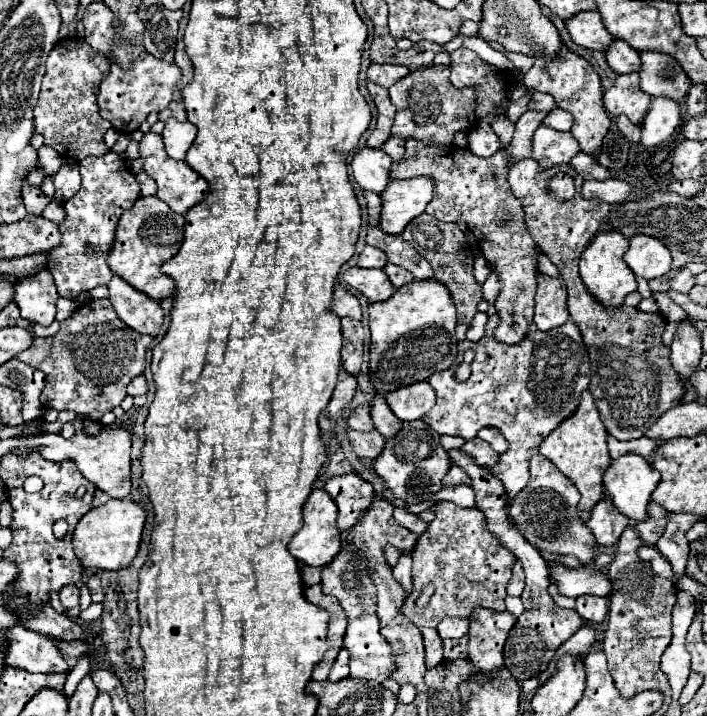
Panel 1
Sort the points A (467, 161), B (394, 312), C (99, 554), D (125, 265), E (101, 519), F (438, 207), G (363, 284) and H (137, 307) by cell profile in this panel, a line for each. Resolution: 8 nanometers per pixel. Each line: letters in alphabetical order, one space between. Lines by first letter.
A F
B
C E
D
G
H

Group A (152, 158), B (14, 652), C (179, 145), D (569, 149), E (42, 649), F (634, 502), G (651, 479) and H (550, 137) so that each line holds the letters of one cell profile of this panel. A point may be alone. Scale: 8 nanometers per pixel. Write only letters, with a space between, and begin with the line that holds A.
A
B E
C
D H
F G

